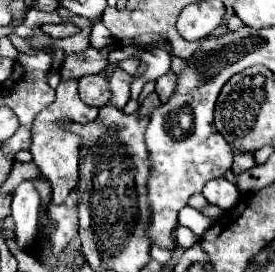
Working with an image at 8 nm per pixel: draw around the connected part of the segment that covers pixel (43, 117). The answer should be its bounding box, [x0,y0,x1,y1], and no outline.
[31,81,97,203]

